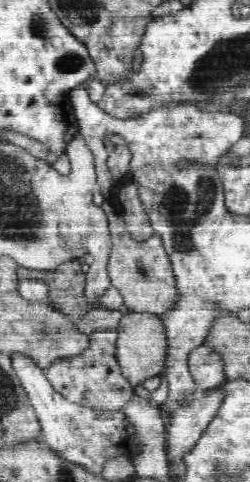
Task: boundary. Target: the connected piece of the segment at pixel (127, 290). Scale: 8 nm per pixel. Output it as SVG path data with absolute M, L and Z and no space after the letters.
M106 200L101 206L108 215L112 241L107 269L112 284L121 292L125 312L157 315L174 312L180 306L183 294L180 293L180 287L176 283L176 277L161 238L154 234L146 242L134 242L125 231L120 213L110 205L110 202Z

